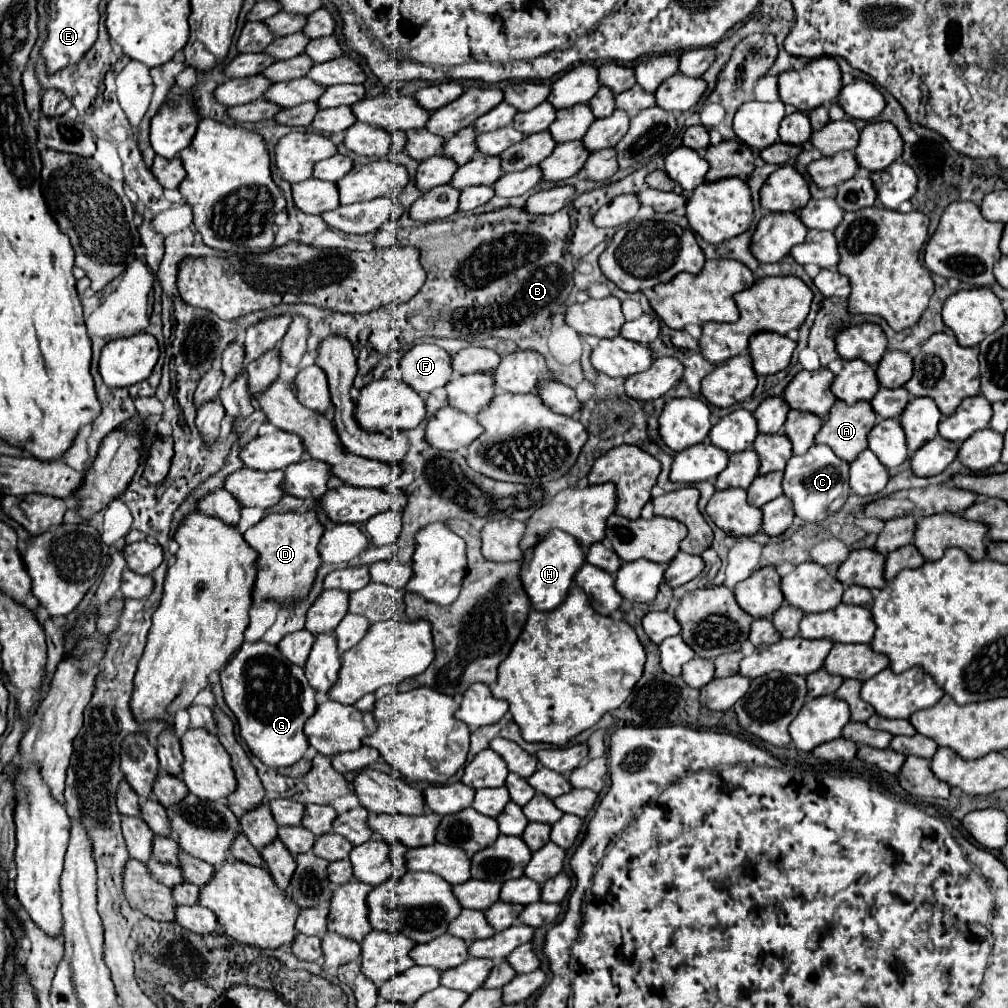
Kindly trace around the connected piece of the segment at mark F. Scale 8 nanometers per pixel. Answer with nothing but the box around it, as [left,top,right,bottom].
[401,344,451,394]

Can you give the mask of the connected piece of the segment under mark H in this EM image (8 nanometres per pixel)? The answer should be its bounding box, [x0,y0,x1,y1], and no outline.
[521,530,585,610]

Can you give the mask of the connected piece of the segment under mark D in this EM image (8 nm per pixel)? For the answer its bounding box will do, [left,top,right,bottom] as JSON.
[243,512,323,604]

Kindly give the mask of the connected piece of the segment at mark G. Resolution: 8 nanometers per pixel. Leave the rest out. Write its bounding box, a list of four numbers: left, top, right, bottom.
[221,640,317,768]

